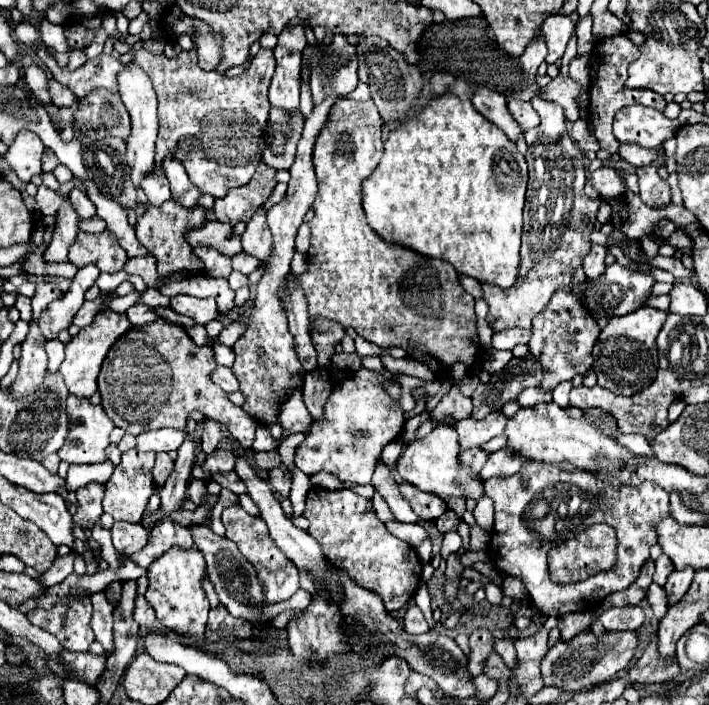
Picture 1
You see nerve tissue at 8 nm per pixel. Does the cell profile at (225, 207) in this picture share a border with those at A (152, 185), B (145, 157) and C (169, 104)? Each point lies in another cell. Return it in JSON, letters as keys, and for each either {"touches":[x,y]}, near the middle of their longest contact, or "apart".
{"A":"apart","B":"apart","C":{"touches":[243,184]}}

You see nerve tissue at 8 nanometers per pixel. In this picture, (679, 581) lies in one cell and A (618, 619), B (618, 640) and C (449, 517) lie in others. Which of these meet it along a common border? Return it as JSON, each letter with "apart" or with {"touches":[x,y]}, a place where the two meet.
{"A":"apart","B":"apart","C":"apart"}

